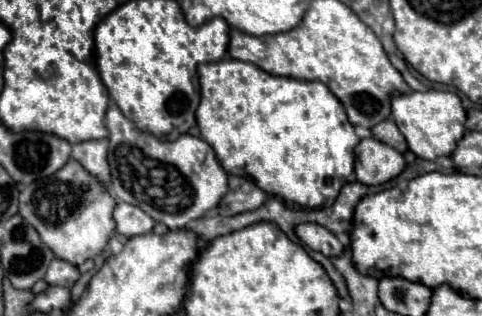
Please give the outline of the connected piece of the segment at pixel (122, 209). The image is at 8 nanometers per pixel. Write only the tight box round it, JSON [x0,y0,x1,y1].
[113,202,155,238]

